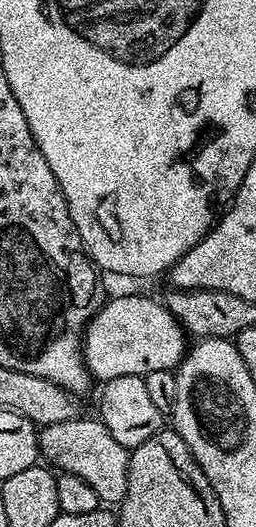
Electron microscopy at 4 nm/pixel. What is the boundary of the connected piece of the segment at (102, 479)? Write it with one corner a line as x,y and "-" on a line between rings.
76,416
60,424
41,427
38,435
38,448
41,457
55,471
80,476
80,480
86,481
98,493
99,503
121,504
124,500
128,488
130,450
116,444
112,432
108,432
108,428
97,417

